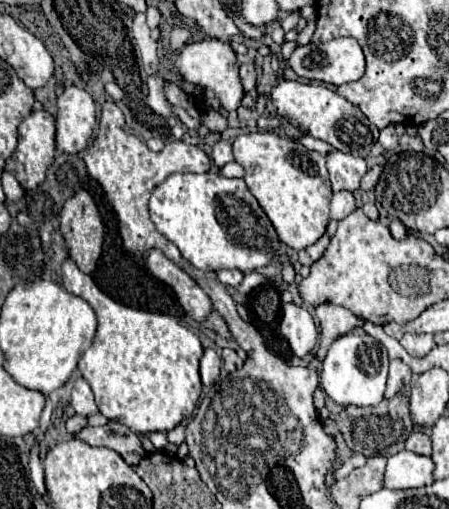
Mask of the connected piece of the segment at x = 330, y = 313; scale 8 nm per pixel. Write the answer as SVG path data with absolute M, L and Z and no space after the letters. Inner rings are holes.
M321 304L315 308L315 317L320 324L319 348L315 356L323 361L327 350L337 336L347 334L353 328L359 328L363 324L361 318L351 314L347 308L335 306L335 304ZM339 332L339 334L337 334Z

